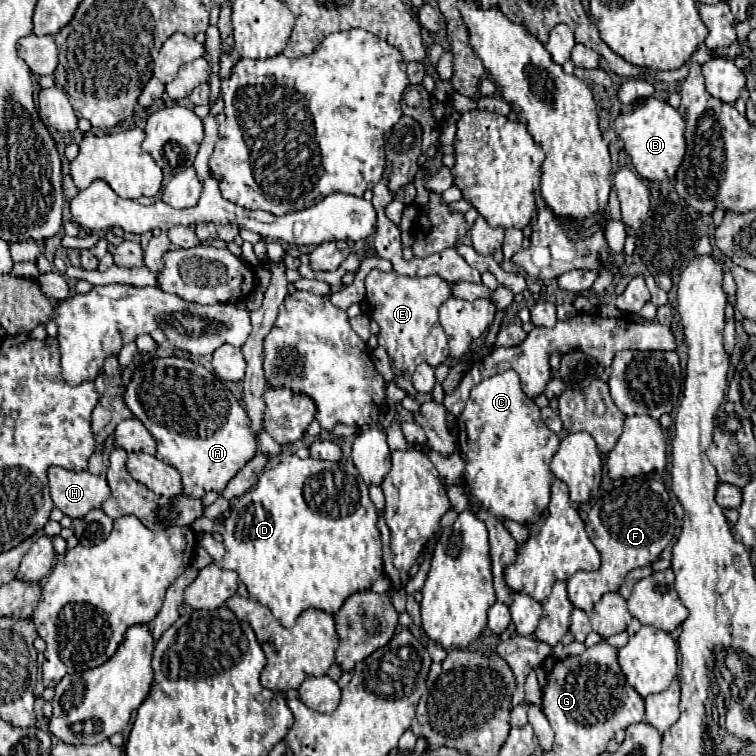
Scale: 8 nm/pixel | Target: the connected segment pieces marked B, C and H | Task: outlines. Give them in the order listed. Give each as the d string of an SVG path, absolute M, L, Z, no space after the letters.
M648 97L628 107L614 121L614 131L624 145L624 151L630 155L632 165L642 177L652 181L664 181L676 175L676 169L680 167L684 151L686 151L684 129L686 125L682 115L674 107L670 107L666 101L660 101L656 97Z
M504 371L478 383L466 403L464 413L458 417L458 445L466 463L464 483L470 489L470 501L486 507L496 519L512 519L516 523L536 523L550 503L552 471L550 461L558 451L560 439L542 423L540 409L528 399L520 387L516 371Z
M52 467L48 471L48 479L54 505L72 519L84 517L94 507L100 507L110 495L106 477L92 475L90 471L76 473Z

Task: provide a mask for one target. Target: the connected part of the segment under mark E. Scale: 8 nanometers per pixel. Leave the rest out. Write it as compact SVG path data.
M372 269L366 277L366 301L370 305L370 317L380 325L378 343L388 351L394 367L404 375L410 375L418 363L426 361L430 367L438 367L448 359L448 339L438 321L440 305L452 297L452 285L438 275L430 277L406 277L396 271L384 273Z

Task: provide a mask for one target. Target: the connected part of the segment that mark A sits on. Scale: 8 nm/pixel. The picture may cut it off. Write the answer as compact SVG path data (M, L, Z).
M178 357L152 359L150 363L144 363L134 371L134 377L126 387L124 399L134 417L140 419L156 439L156 457L172 465L180 473L186 495L204 497L204 493L208 491L222 493L228 481L256 455L258 445L256 435L252 435L252 427L248 423L248 413L232 395L232 391L200 363L192 363L188 359Z

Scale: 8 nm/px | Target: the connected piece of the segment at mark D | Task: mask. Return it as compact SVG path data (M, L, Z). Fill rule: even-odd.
M286 455L276 467L266 469L256 487L244 493L230 507L222 533L226 555L218 565L236 571L250 597L266 605L288 629L306 609L320 609L334 615L350 595L370 589L370 585L382 575L382 545L376 521L376 507L370 501L368 487L364 479L360 479L354 463L346 459L332 463Z

